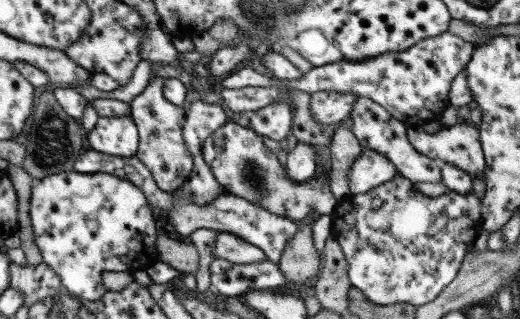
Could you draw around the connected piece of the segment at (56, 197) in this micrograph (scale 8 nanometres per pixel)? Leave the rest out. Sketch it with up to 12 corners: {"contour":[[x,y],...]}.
{"contour":[[118,176],[34,179],[42,263],[80,299],[158,261],[152,208]]}

